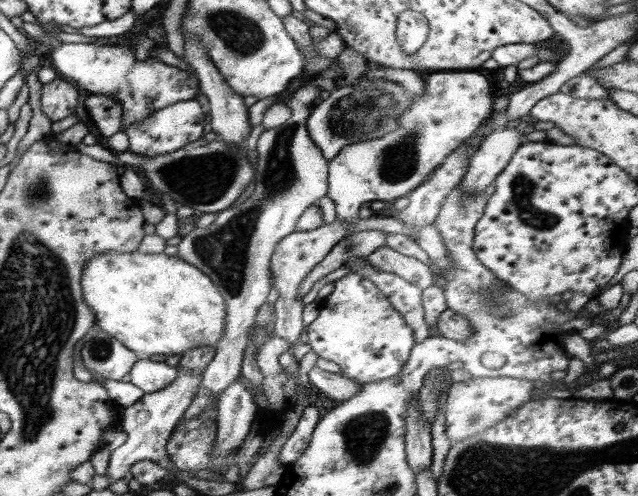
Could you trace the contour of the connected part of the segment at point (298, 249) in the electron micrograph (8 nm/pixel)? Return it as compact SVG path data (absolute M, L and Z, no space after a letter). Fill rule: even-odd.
M394 214L390 217L369 217L369 219L355 219L353 225L333 221L330 225L322 224L317 229L311 231L293 231L278 241L277 247L270 259L270 271L272 272L273 289L277 289L278 298L273 302L274 305L274 335L282 337L289 345L294 345L296 341L305 336L305 329L302 322L302 311L304 305L302 298L299 297L299 287L303 279L317 263L319 263L330 251L346 238L350 231L359 233L360 231L371 231L372 229L384 231L385 233L401 233L410 235L410 229L401 225Z

